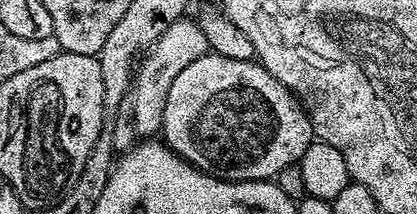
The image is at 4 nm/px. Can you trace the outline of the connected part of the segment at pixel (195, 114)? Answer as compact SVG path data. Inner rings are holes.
M209 54L190 62L190 66L186 66L186 70L182 70L182 74L178 74L178 78L174 78L174 86L170 86L170 94L166 96L166 110L162 118L160 132L163 143L167 144L173 152L180 155L186 162L190 162L199 172L217 176L219 180L272 180L284 167L300 161L302 154L314 139L312 121L309 120L304 105L297 97L293 96L291 90L282 86L282 82L278 82L278 78L274 78L274 74L267 72L263 64L255 59L222 58L215 54Z

